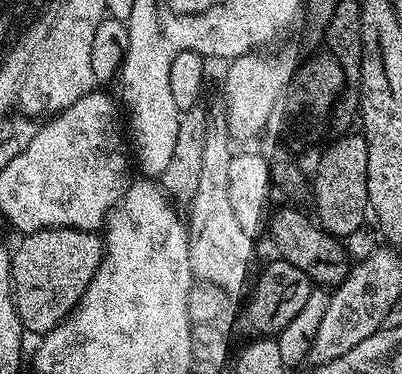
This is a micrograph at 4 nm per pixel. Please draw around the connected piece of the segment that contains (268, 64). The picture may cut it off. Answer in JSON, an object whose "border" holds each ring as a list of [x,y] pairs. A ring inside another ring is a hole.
{"border":[[[289,48],[286,52],[281,52],[278,56],[265,56],[269,54],[262,54],[260,51],[250,52],[248,56],[241,56],[237,60],[228,61],[227,67],[229,68],[225,72],[225,113],[223,113],[223,119],[225,126],[229,130],[229,139],[234,142],[240,142],[240,140],[253,140],[262,131],[263,133],[269,127],[269,119],[271,118],[271,109],[275,106],[275,102],[279,100],[283,94],[283,90],[291,82],[291,78],[297,73],[299,67],[299,59],[297,60],[297,52],[293,48]]]}

